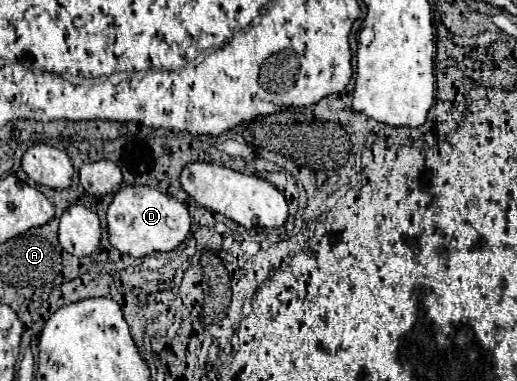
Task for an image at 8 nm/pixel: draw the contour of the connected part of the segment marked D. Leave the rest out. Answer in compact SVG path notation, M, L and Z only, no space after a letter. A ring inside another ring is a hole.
M146 185L122 187L112 199L106 219L112 247L132 257L144 257L154 251L172 251L184 243L190 231L188 209L180 201Z

